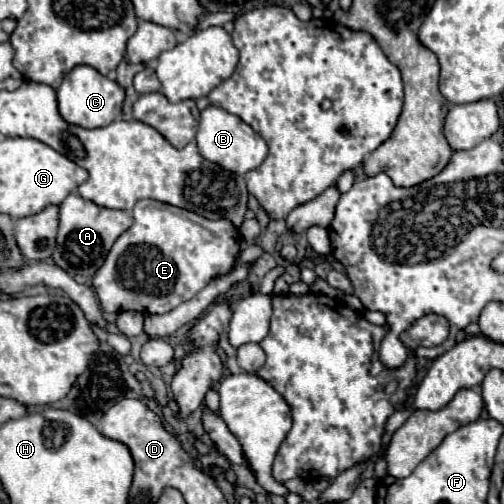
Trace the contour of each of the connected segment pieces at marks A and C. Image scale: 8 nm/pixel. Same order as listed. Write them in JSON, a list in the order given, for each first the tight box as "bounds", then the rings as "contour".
[{"bounds":[52,193,132,277],"contour":[[[78,193],[68,195],[60,205],[60,229],[56,239],[56,249],[52,253],[54,263],[70,273],[72,277],[92,277],[106,259],[106,253],[114,241],[132,225],[132,217],[126,211],[98,207],[86,201]]]},{"bounds":[56,65,124,129],"contour":[[[78,65],[64,77],[62,85],[56,89],[56,99],[58,99],[58,111],[64,121],[86,129],[96,129],[120,119],[124,89],[116,81],[100,75],[94,67]]]}]

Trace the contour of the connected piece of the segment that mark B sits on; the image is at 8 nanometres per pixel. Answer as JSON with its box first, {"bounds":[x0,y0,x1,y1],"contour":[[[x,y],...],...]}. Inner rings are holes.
{"bounds":[196,105,268,175],"contour":[[[214,105],[206,107],[200,115],[196,143],[198,143],[202,157],[238,175],[244,175],[250,169],[256,169],[268,155],[268,143],[250,125],[246,125],[240,117],[228,113],[226,109],[220,109]]]}

